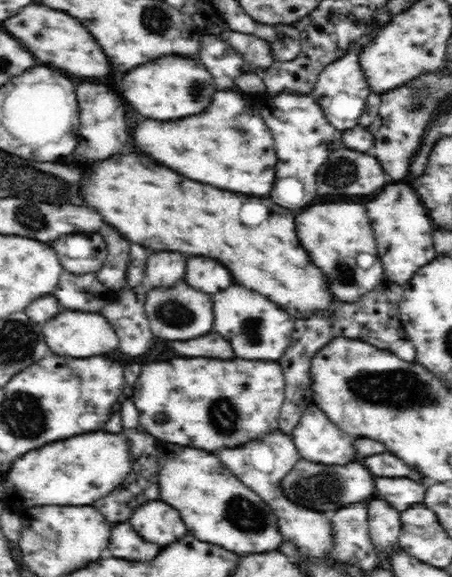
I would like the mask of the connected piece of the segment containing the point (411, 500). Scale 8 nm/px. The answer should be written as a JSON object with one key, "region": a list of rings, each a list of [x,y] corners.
{"region":[[[376,477],[374,481],[376,481],[376,493],[390,501],[390,504],[400,511],[425,500],[426,485],[420,479]]]}

